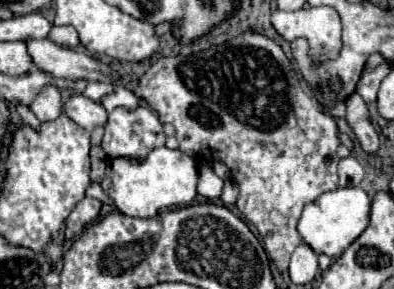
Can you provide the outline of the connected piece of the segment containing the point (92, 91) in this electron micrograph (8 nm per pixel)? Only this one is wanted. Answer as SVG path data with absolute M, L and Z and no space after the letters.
M93 82L93 84L87 84L87 88L83 90L83 94L95 102L101 100L103 94L111 92L113 90L113 84L101 84L101 82Z

